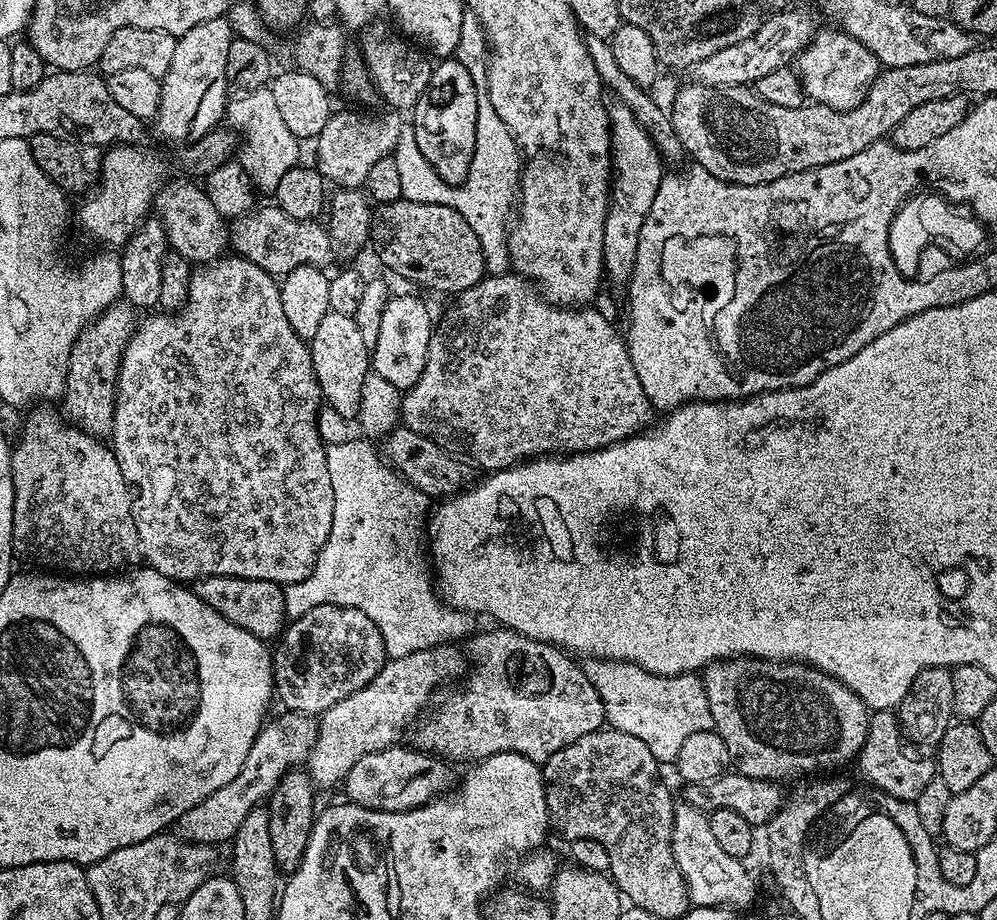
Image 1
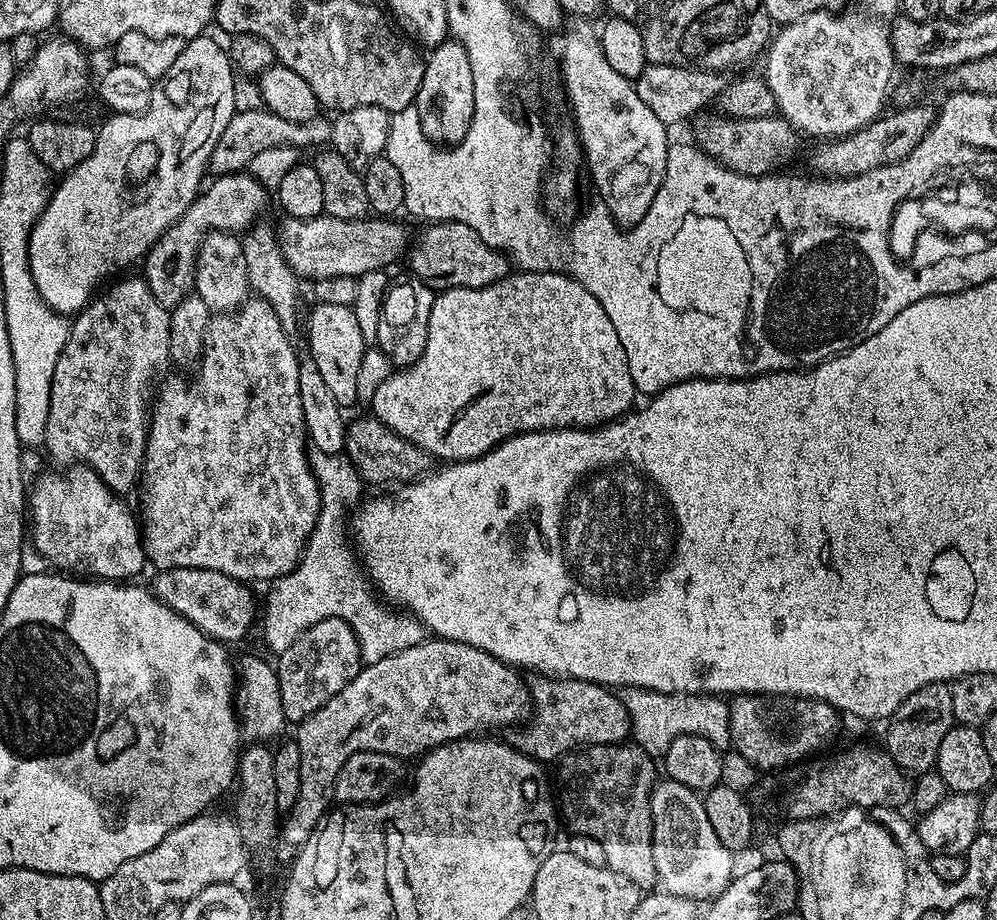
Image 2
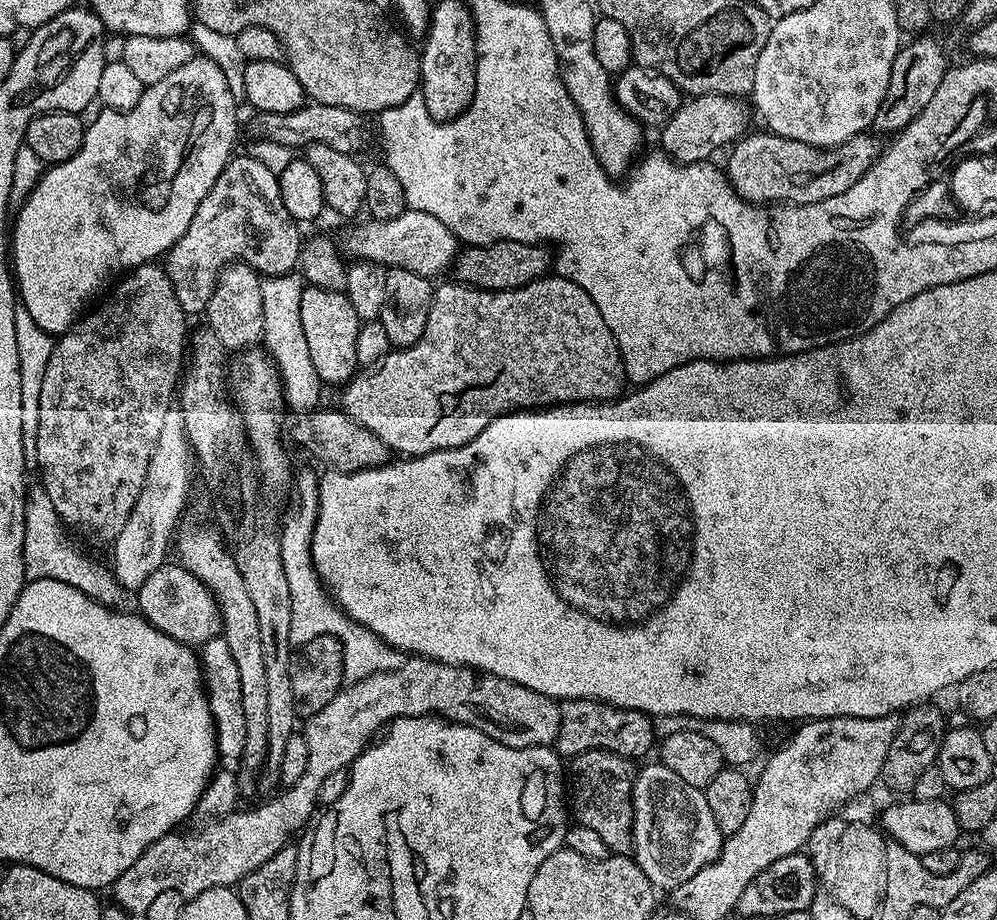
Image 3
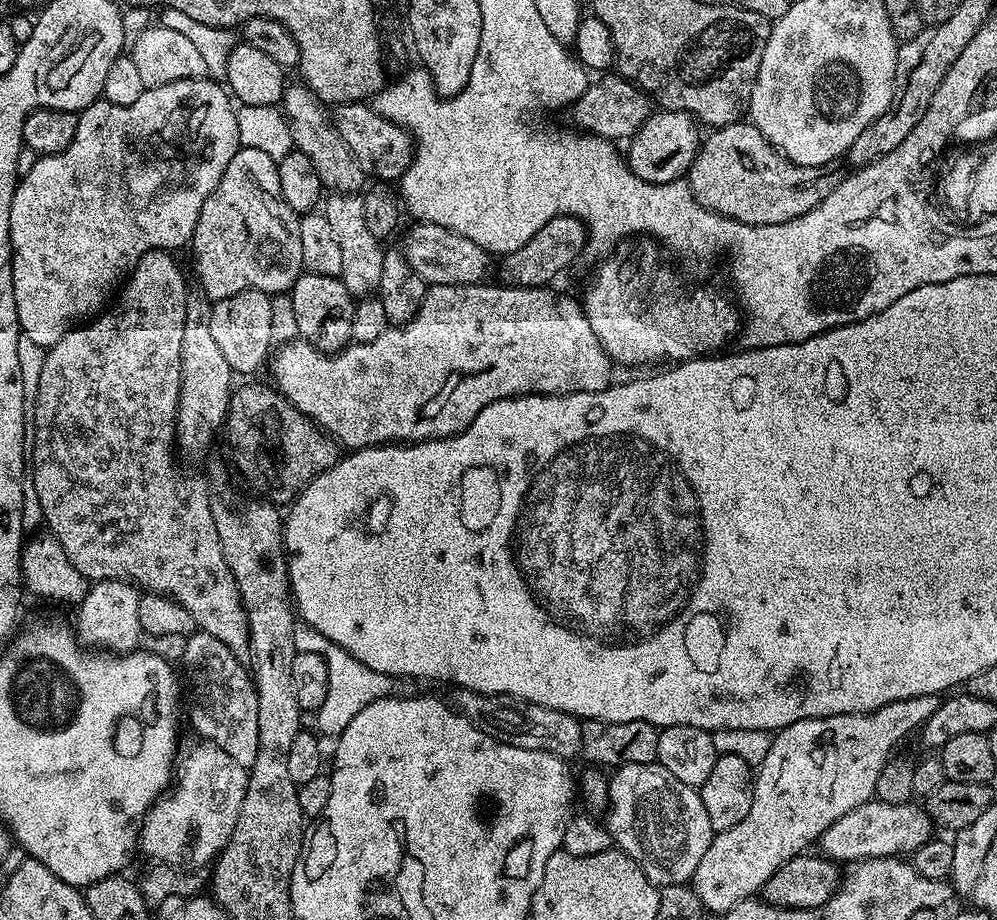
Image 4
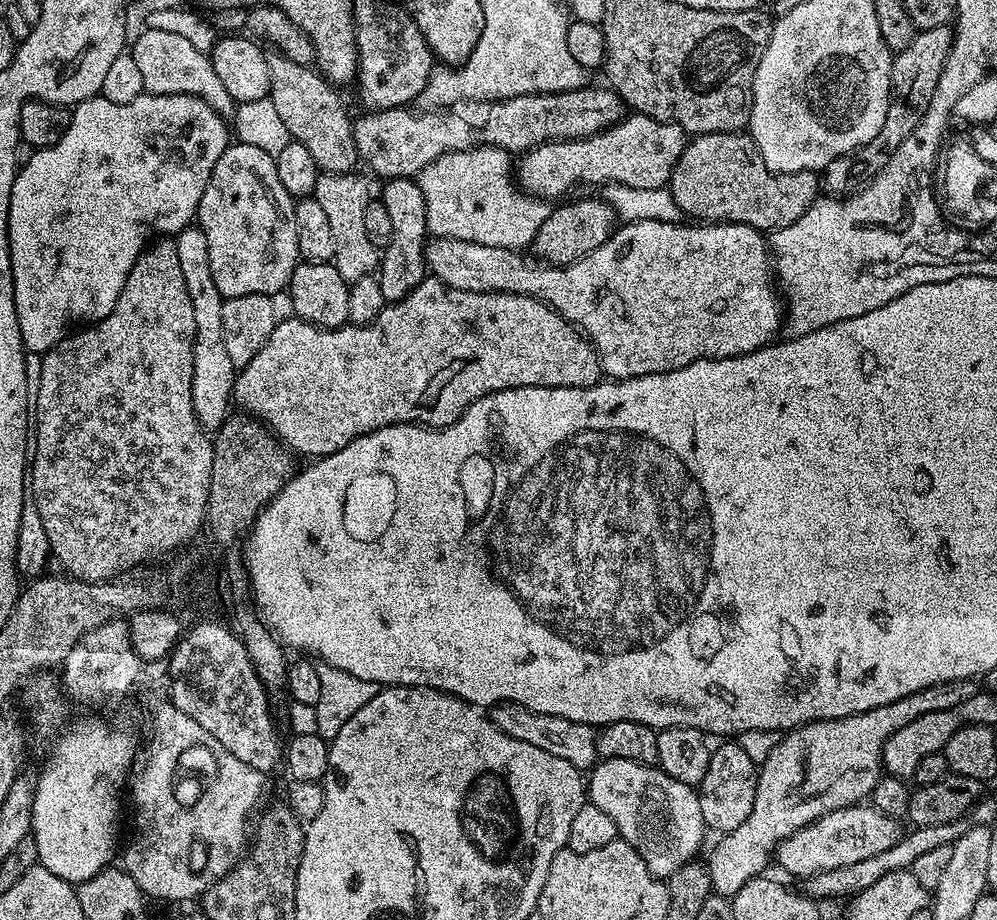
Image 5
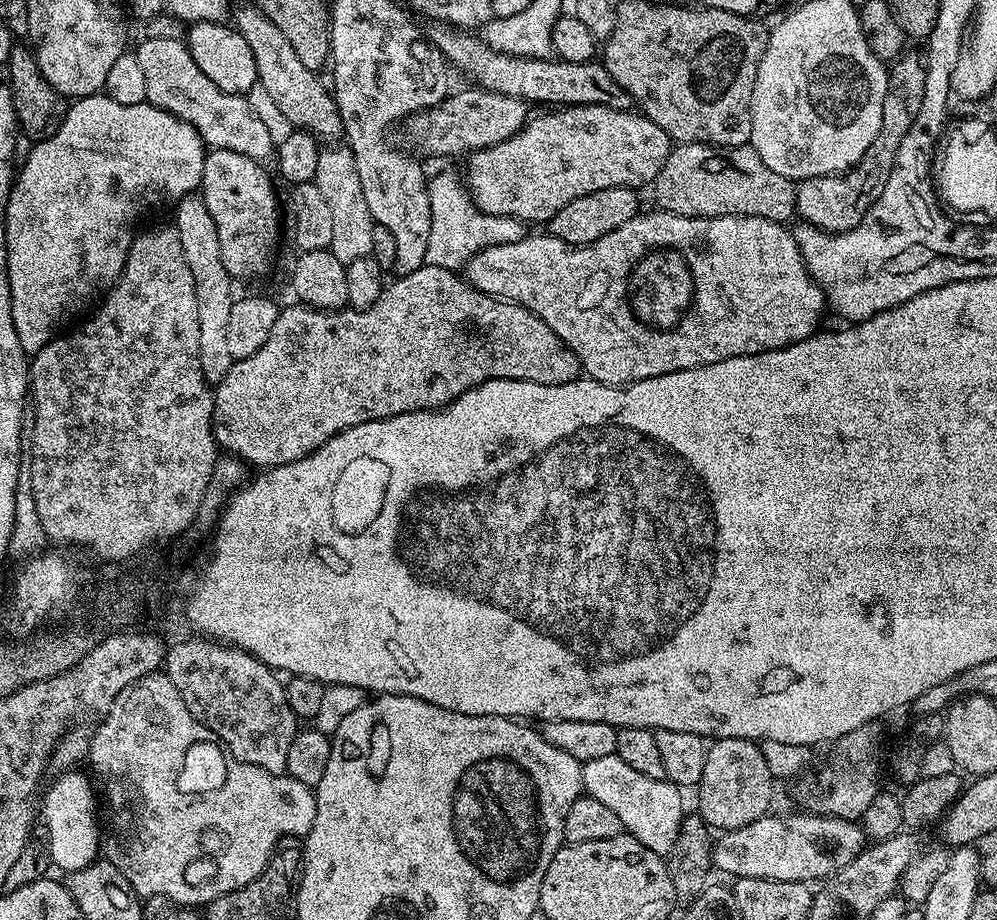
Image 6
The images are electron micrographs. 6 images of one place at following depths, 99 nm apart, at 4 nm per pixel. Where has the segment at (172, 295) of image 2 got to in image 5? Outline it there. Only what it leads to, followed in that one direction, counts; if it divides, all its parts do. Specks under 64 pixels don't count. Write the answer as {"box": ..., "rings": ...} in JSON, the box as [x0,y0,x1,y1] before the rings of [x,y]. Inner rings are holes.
{"box":[196,143,301,300],"rings":[[[229,143],[228,149],[214,162],[210,182],[202,190],[202,202],[196,211],[196,220],[202,234],[206,234],[206,251],[210,254],[210,274],[214,274],[214,286],[218,286],[225,300],[246,294],[262,294],[275,297],[276,292],[287,289],[297,264],[301,263],[298,250],[298,222],[296,200],[282,187],[278,179],[275,156],[258,150],[258,146]]]}

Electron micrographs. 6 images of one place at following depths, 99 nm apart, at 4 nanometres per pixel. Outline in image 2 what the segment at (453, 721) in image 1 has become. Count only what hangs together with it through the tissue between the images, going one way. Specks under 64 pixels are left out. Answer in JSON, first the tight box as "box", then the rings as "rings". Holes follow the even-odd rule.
{"box":[514,676,632,762],"rings":[[[541,676],[535,677],[536,681],[531,681],[530,691],[532,694],[532,714],[530,719],[523,725],[522,730],[514,739],[514,747],[517,752],[524,753],[525,756],[530,756],[534,760],[541,762],[547,762],[547,760],[553,760],[553,762],[559,761],[561,758],[568,755],[570,752],[576,751],[577,748],[582,748],[590,744],[622,744],[629,739],[632,730],[632,719],[630,714],[626,710],[623,699],[613,689],[604,687],[603,684],[595,684],[594,682],[586,682],[585,680],[569,680],[567,678],[557,678],[554,676]]]}

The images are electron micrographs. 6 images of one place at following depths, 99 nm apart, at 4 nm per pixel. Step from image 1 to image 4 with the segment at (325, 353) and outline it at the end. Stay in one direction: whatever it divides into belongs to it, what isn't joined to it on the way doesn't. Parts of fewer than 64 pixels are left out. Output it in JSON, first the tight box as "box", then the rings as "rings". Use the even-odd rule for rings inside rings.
{"box":[290,272,356,354],"rings":[[[304,272],[290,290],[294,319],[297,322],[299,339],[312,344],[320,352],[329,354],[348,347],[352,340],[350,326],[354,326],[356,300],[346,290],[339,276]]]}

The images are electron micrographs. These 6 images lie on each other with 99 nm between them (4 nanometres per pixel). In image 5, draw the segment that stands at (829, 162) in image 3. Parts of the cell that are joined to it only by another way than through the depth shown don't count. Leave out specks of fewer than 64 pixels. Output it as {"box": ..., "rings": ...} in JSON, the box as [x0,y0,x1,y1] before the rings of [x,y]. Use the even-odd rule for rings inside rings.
{"box":[670,131,822,230],"rings":[[[743,131],[711,132],[705,136],[689,139],[688,145],[684,147],[682,158],[678,158],[672,171],[670,191],[681,213],[697,221],[749,224],[752,228],[775,230],[798,222],[798,218],[802,218],[802,214],[810,210],[810,206],[816,203],[821,195],[822,180],[815,171],[770,171],[766,162],[762,162],[762,154],[756,143],[752,141],[751,135]]]}

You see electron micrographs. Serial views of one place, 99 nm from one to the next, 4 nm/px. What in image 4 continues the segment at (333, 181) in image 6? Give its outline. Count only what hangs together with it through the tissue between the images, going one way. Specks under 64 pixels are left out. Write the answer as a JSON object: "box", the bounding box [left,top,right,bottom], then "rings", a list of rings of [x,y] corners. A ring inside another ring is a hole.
{"box":[322,192,386,298],"rings":[[[337,192],[329,195],[322,204],[326,222],[330,222],[330,227],[334,229],[334,238],[342,249],[342,274],[339,278],[353,298],[373,295],[379,289],[382,282],[382,262],[386,251],[382,241],[374,238],[374,234],[370,234],[370,229],[366,226],[366,217],[362,211],[363,201],[363,195]]]}

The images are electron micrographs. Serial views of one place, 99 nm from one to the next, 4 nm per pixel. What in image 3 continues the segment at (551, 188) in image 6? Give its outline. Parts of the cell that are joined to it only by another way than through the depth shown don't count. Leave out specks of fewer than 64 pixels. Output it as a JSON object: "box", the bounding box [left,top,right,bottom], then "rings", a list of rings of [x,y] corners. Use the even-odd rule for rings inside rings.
{"box":[659,94,750,164],"rings":[[[706,94],[685,99],[678,111],[659,129],[661,144],[659,147],[664,155],[671,156],[678,164],[698,164],[707,161],[715,154],[716,148],[727,149],[729,145],[749,131],[748,112],[750,116],[750,108],[747,103],[746,105],[744,103],[743,99],[722,94]]]}

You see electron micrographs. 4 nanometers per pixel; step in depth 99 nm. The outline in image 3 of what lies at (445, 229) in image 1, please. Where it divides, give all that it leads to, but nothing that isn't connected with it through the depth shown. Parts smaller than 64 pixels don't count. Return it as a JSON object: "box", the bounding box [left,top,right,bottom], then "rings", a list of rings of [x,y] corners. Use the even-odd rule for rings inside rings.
{"box":[454,240,554,292],"rings":[[[493,240],[487,246],[464,246],[454,261],[455,279],[471,288],[484,288],[487,292],[514,290],[549,275],[554,256],[547,250],[543,243],[527,244],[525,240]]]}

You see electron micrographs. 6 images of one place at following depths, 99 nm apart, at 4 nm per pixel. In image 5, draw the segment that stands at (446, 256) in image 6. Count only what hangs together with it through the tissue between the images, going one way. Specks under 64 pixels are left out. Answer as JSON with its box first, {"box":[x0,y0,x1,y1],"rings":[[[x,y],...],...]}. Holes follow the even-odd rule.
{"box":[418,146,550,250],"rings":[[[477,146],[468,148],[465,152],[447,152],[430,162],[421,170],[418,183],[426,208],[426,222],[429,233],[433,237],[445,236],[458,238],[466,242],[478,242],[482,246],[498,246],[524,250],[531,245],[538,234],[542,222],[546,222],[550,208],[541,197],[531,195],[521,190],[514,183],[514,164],[509,153],[502,148]]]}

